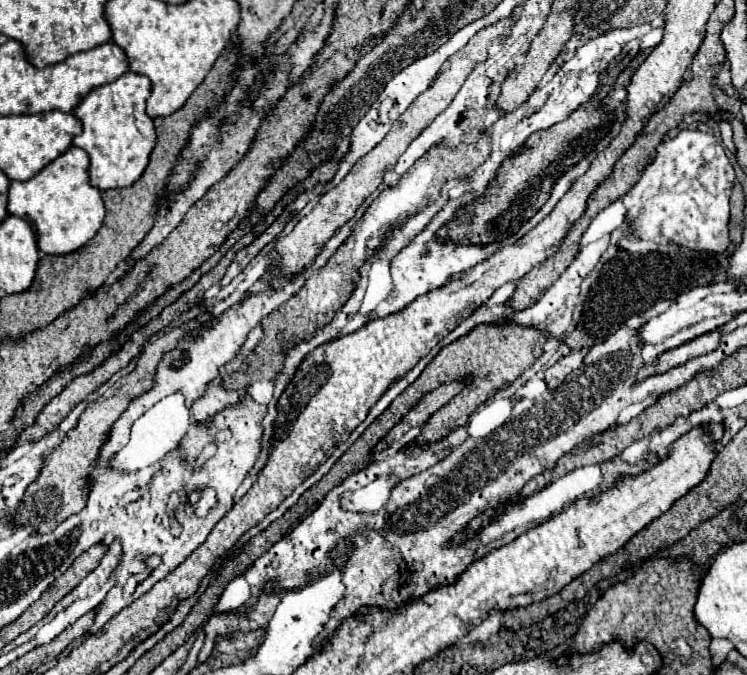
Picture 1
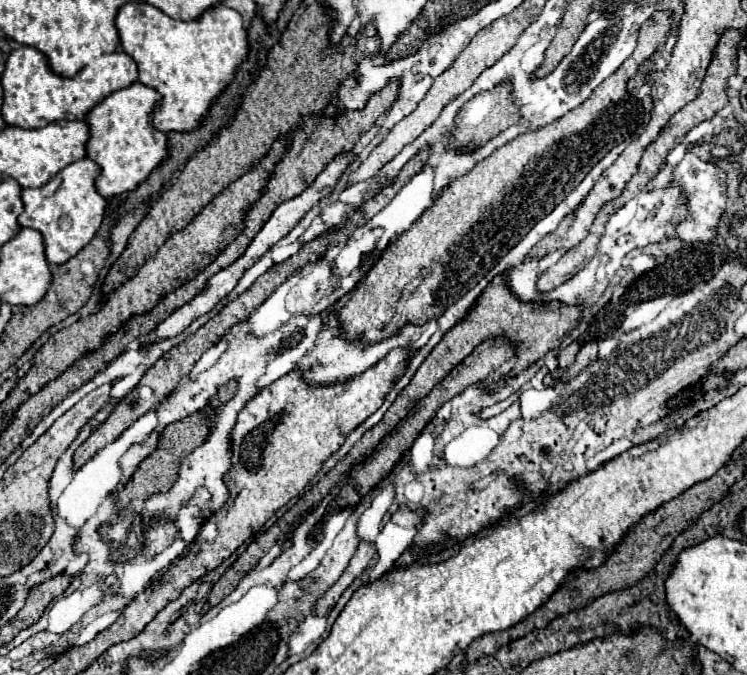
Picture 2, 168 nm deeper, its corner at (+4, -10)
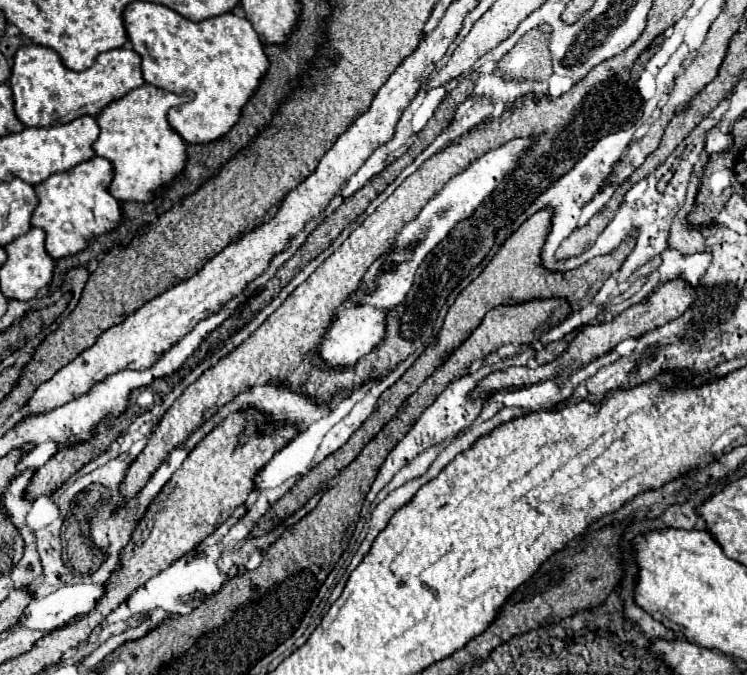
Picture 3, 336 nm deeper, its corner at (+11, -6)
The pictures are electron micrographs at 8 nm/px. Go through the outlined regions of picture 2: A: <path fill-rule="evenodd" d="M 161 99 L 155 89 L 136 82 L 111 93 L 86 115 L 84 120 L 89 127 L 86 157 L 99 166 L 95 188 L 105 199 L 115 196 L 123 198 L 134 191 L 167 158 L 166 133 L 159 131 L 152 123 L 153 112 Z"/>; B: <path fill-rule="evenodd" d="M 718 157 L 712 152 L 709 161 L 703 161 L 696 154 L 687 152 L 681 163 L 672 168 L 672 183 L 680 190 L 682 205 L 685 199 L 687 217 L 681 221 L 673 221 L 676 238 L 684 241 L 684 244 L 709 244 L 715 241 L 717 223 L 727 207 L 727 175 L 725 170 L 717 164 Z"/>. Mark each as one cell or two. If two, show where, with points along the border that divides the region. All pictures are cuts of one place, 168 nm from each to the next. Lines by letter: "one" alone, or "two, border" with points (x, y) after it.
A: one
B: one

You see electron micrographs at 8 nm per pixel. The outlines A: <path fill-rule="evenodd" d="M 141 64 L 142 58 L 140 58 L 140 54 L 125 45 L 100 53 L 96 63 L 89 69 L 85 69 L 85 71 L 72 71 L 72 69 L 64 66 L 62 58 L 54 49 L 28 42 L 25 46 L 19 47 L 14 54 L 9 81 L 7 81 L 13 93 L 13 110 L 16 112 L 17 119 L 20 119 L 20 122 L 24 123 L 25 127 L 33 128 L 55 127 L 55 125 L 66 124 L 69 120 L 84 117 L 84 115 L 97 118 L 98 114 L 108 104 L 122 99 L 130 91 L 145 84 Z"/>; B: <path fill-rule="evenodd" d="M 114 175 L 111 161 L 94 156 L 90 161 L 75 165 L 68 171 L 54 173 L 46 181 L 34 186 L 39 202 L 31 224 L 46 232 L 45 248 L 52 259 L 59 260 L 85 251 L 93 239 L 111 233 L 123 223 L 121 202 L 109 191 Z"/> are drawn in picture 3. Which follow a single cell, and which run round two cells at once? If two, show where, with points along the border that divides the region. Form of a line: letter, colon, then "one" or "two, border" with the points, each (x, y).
A: one
B: one

